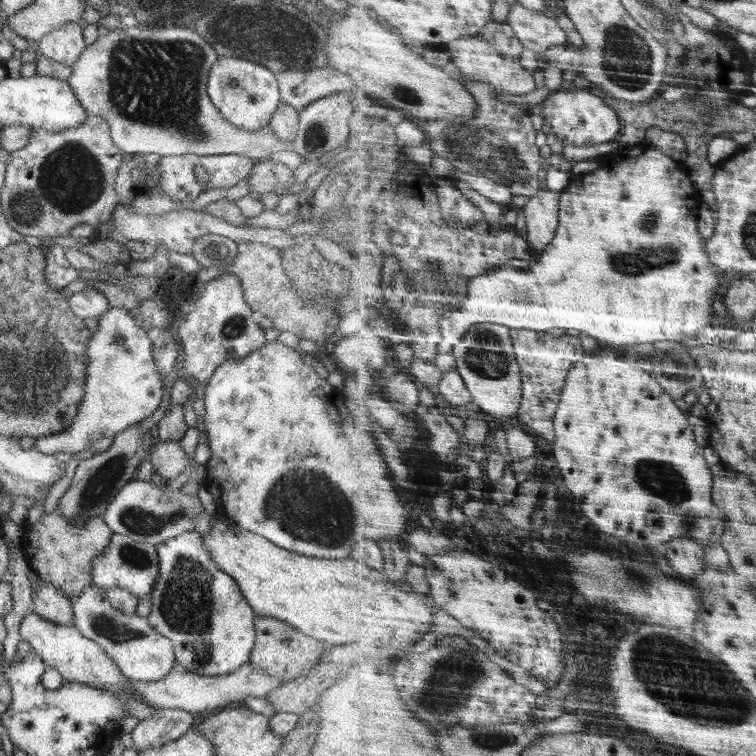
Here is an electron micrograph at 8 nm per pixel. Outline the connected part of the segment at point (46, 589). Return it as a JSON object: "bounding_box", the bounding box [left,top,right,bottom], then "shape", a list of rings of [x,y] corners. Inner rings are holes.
{"bounding_box":[31,580,74,625],"shape":[[[40,580],[35,591],[31,591],[33,612],[42,618],[61,625],[72,625],[74,613],[71,599],[52,583]]]}

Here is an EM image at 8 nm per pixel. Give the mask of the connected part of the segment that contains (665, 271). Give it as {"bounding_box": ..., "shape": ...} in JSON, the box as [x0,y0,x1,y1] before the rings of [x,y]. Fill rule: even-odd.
{"bounding_box":[440,146,731,353],"shape":[[[656,146],[644,150],[644,153],[638,158],[620,158],[618,162],[614,162],[608,168],[594,171],[594,174],[586,174],[586,178],[582,182],[572,183],[561,194],[561,224],[557,235],[550,246],[542,252],[542,259],[538,264],[533,264],[529,271],[516,269],[510,266],[502,266],[493,272],[489,272],[484,276],[473,278],[470,284],[470,296],[468,300],[461,306],[458,312],[448,312],[446,318],[442,320],[442,332],[444,332],[444,342],[440,352],[452,353],[454,344],[460,344],[470,329],[481,323],[497,323],[508,326],[511,330],[528,329],[535,331],[547,331],[552,329],[576,329],[597,339],[601,344],[611,345],[613,348],[626,347],[636,345],[639,349],[647,349],[658,340],[686,342],[691,340],[702,330],[712,327],[712,316],[718,315],[714,313],[714,298],[719,296],[722,302],[726,302],[728,292],[730,292],[731,282],[726,270],[722,270],[715,262],[711,261],[709,252],[707,251],[708,240],[700,234],[698,228],[698,216],[696,214],[684,214],[684,200],[680,200],[680,196],[676,194],[678,188],[676,184],[682,180],[680,172],[680,164],[676,162],[673,156],[665,153]]]}

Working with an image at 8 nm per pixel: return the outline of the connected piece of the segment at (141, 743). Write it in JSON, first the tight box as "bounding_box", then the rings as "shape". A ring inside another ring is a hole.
{"bounding_box":[131,709,198,751],"shape":[[[160,709],[153,715],[143,718],[131,732],[134,748],[139,751],[177,741],[194,726],[198,716],[180,709]]]}

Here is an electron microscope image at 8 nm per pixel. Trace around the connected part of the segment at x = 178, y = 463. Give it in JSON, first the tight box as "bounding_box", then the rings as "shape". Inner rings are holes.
{"bounding_box":[150,441,190,481],"shape":[[[160,441],[150,449],[150,454],[153,470],[168,481],[174,480],[189,466],[190,460],[180,441]]]}

